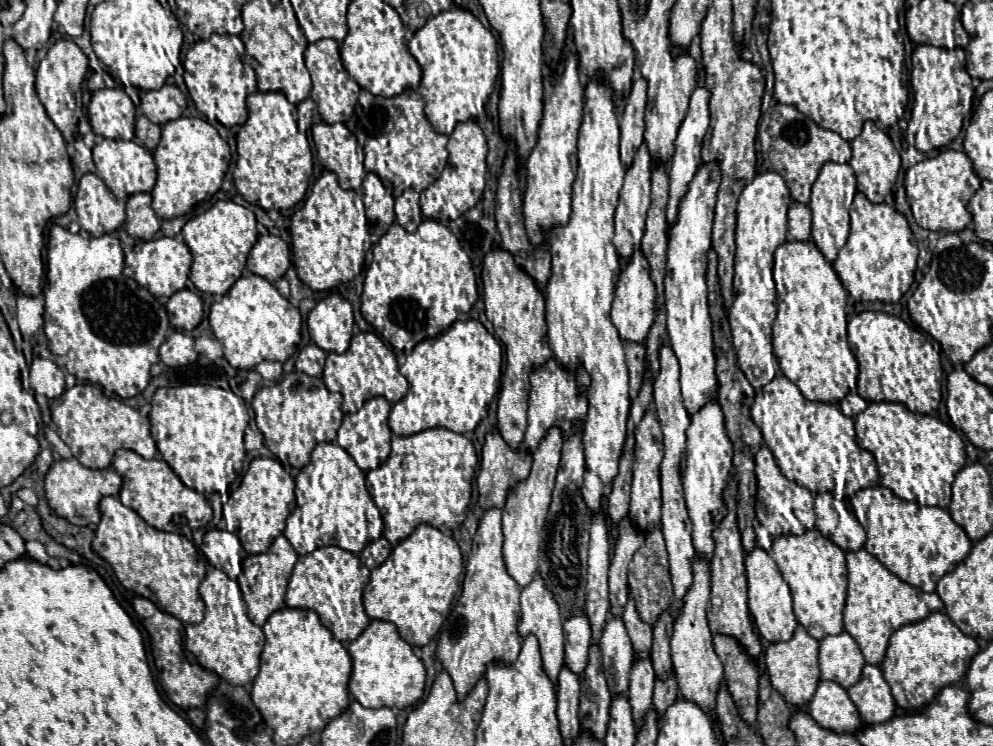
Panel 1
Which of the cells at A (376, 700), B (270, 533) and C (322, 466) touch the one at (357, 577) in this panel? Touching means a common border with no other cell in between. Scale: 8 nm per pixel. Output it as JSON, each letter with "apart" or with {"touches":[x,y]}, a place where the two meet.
{"A":{"touches":[359,634]},"B":"apart","C":{"touches":[330,545]}}

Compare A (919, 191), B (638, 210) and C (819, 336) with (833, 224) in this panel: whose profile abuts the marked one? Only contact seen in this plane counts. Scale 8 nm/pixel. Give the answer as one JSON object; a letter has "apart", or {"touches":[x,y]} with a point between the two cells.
{"A":"apart","B":"apart","C":{"touches":[820,251]}}

